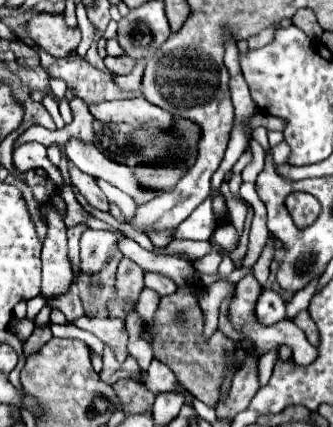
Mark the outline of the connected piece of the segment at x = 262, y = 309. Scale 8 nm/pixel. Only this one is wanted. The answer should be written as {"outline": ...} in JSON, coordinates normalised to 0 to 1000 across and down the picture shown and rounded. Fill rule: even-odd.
{"outline":[[[799,679],[769,712],[769,740],[775,749],[787,749],[787,759],[829,759],[835,749],[847,749],[859,735],[859,707],[847,703],[841,689]]]}

